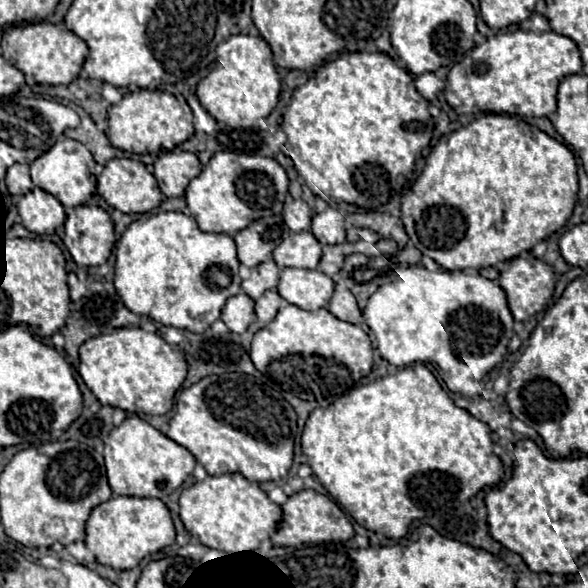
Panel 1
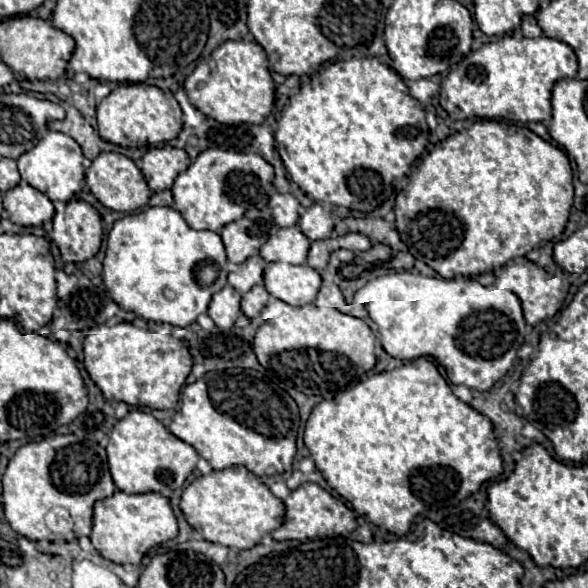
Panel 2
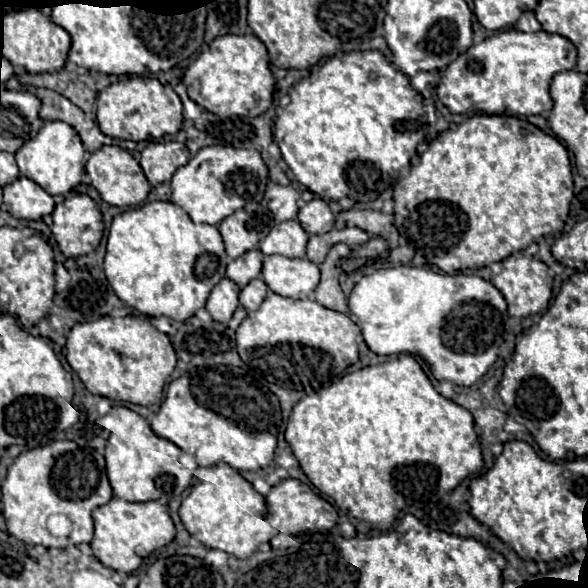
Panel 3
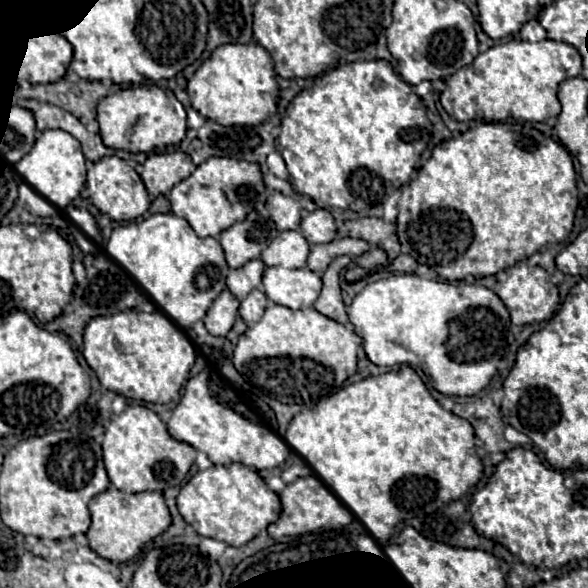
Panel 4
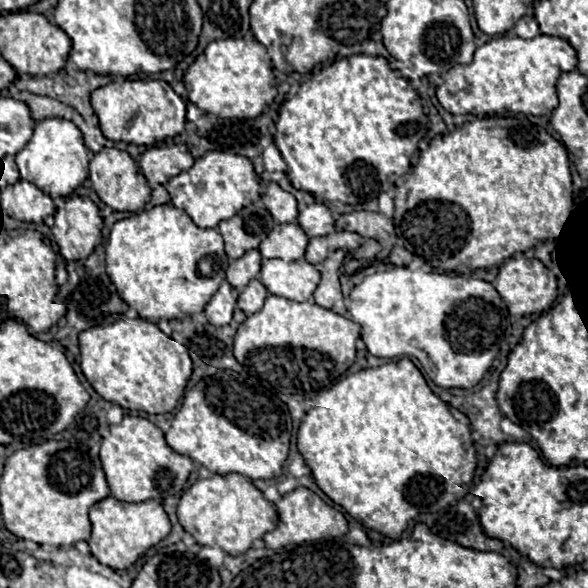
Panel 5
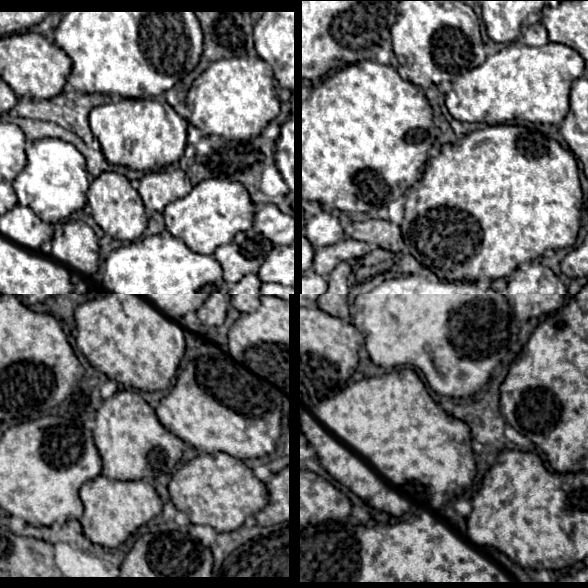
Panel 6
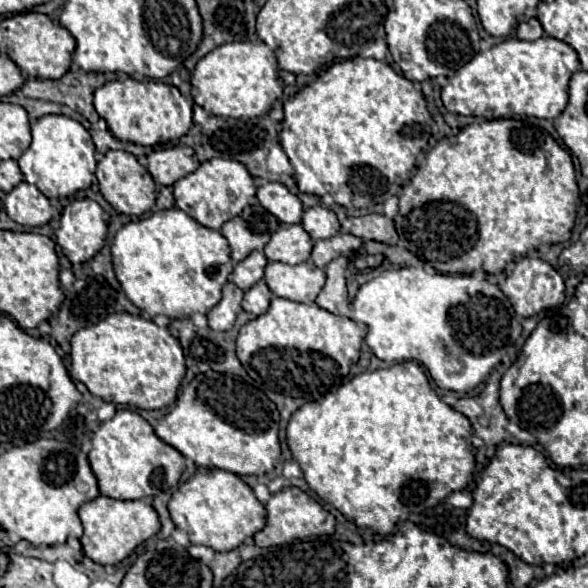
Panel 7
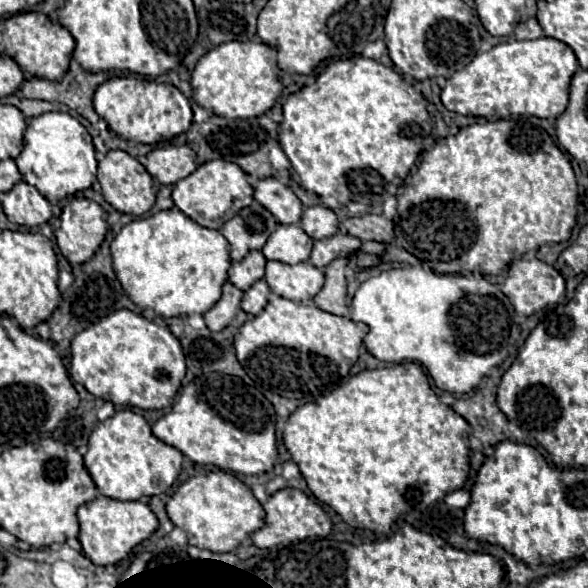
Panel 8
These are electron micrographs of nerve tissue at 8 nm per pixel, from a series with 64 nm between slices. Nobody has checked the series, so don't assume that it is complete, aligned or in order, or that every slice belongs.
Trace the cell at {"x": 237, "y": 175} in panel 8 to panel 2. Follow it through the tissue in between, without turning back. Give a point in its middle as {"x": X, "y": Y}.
{"x": 219, "y": 188}

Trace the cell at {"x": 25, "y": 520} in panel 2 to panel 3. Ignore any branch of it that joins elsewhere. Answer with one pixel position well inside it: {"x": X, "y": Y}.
{"x": 61, "y": 478}

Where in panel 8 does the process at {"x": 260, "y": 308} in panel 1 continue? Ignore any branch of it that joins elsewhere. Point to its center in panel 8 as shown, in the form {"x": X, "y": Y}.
{"x": 255, "y": 300}

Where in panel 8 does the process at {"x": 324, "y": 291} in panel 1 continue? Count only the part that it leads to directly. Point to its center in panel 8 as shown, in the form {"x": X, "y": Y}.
{"x": 301, "y": 282}

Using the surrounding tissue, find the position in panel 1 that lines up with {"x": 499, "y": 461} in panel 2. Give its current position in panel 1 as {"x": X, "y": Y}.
{"x": 495, "y": 467}

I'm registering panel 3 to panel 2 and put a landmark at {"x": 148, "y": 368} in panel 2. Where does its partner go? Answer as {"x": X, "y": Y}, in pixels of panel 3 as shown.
{"x": 132, "y": 364}

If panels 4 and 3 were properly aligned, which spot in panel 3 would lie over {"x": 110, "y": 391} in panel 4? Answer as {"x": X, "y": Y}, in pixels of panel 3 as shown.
{"x": 93, "y": 394}

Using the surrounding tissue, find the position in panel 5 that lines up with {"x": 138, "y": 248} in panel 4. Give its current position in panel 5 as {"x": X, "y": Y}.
{"x": 140, "y": 237}

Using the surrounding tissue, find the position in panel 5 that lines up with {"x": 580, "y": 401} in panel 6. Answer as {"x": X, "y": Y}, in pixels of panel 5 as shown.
{"x": 574, "y": 395}

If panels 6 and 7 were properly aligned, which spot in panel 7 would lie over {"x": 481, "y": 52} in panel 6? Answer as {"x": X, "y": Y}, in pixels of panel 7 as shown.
{"x": 478, "y": 46}

